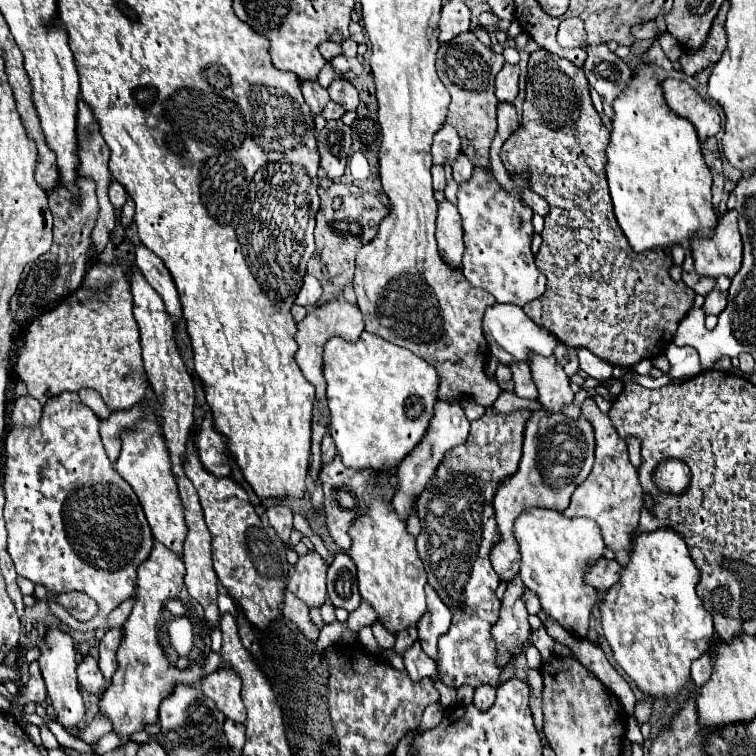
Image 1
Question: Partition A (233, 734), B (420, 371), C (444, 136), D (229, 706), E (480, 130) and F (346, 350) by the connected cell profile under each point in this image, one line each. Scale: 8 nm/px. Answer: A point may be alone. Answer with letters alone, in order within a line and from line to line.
A
B F
C
D
E

